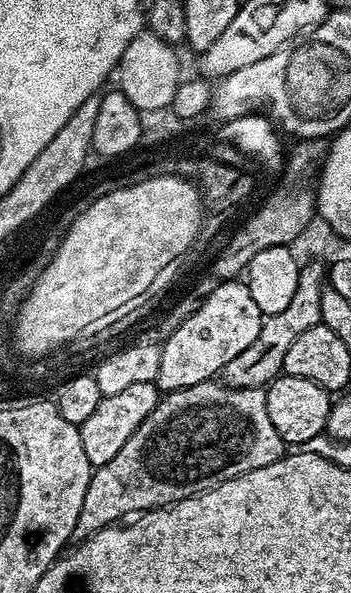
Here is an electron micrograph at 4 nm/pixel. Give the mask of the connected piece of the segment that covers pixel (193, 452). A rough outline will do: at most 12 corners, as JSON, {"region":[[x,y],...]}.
{"region":[[263,389],[167,392],[91,471],[73,539],[272,466]]}

